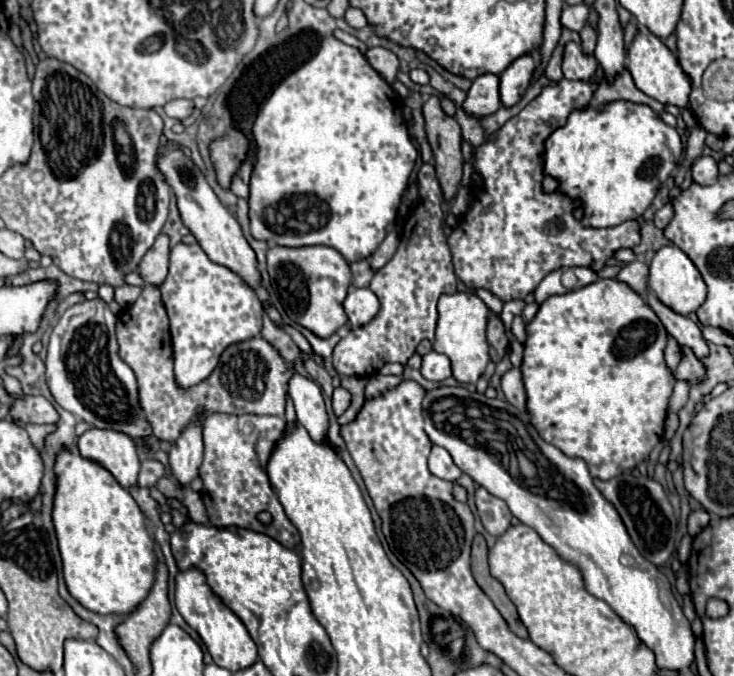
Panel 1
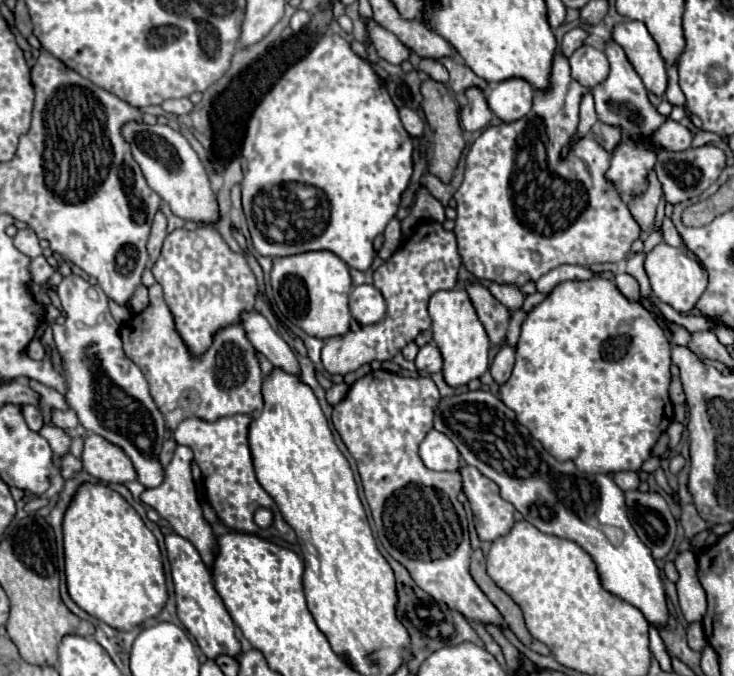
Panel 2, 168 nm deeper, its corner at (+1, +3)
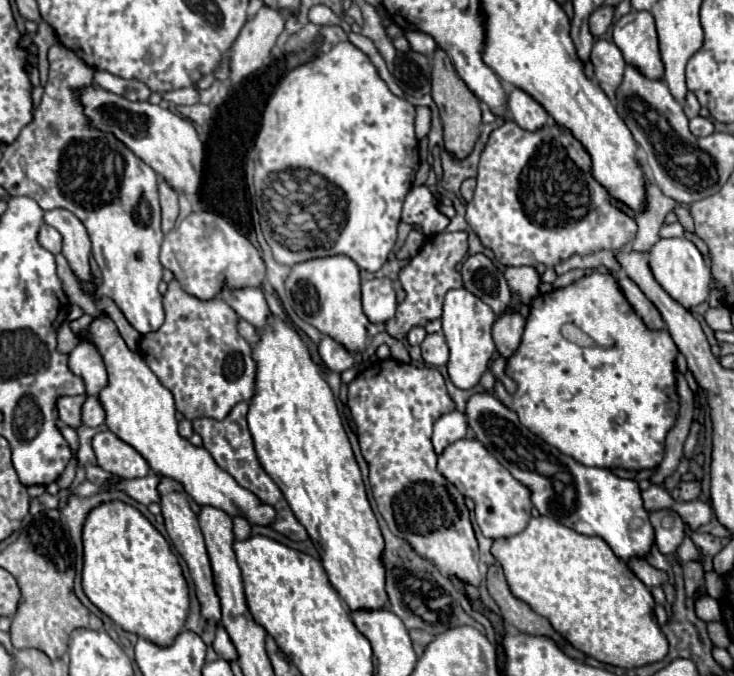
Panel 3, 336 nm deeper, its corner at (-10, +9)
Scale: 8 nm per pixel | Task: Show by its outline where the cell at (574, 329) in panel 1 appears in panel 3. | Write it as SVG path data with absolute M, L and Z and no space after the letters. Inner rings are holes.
M593 272L565 288L539 294L531 300L521 344L515 354L507 358L505 366L505 374L515 380L517 390L509 394L497 380L495 396L519 414L519 422L523 422L527 430L585 466L653 470L663 460L665 436L673 428L679 412L679 396L675 392L677 352L667 330L657 332L643 326L643 320L631 310L631 304L623 298L611 274ZM563 324L575 324L593 344L577 346L563 338Z

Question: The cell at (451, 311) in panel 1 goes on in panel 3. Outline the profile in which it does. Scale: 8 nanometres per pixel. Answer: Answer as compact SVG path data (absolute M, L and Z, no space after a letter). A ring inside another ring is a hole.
M457 288L445 294L441 320L443 320L443 334L451 352L447 362L449 378L457 388L473 388L479 382L481 374L487 370L491 356L495 352L495 342L491 338L491 326L495 322L495 314L483 300L479 300L465 288Z

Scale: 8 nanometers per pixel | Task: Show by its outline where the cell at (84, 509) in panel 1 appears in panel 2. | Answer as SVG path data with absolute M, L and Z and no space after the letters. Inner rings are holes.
M84 482L64 512L64 566L70 598L112 628L130 630L158 616L168 594L154 534L114 490Z

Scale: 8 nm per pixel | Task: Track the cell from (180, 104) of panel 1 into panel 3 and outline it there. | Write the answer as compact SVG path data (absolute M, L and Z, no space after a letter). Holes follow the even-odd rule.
M189 86L189 88L179 88L179 90L173 90L173 92L167 92L163 94L163 98L171 104L197 104L199 102L199 90L195 86Z

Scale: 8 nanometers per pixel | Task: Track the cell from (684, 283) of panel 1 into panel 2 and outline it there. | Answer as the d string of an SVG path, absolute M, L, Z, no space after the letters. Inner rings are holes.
M660 242L648 256L646 256L646 274L650 278L650 284L652 284L652 292L654 296L664 302L664 304L670 304L676 312L690 312L698 298L702 296L702 292L706 290L706 284L708 284L708 276L706 276L706 270L704 266L700 264L700 260L696 258L696 254L692 254L686 246L680 246L680 248L674 248L666 242Z

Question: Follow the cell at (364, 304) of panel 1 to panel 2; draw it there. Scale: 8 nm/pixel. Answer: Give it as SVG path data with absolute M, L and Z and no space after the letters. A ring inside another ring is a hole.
M360 284L350 292L350 314L364 326L376 324L386 314L386 302L372 284Z

